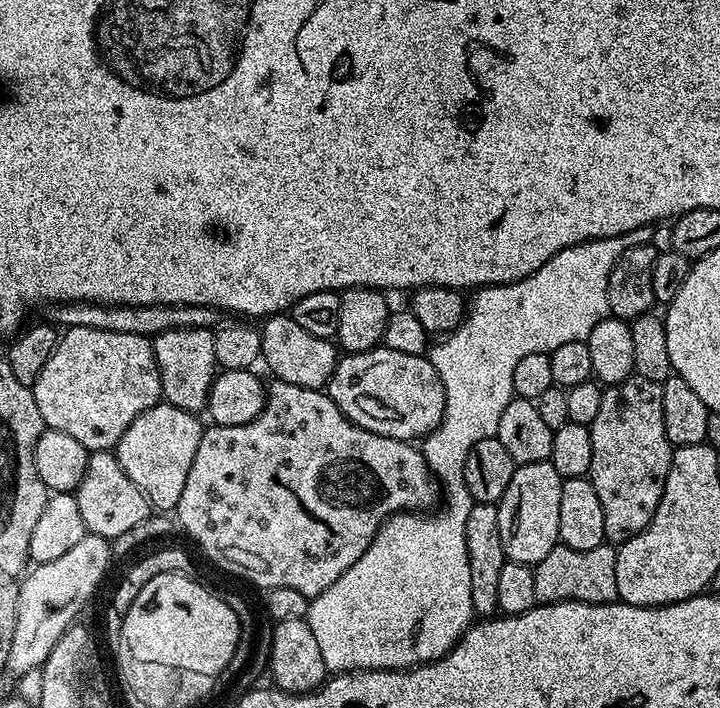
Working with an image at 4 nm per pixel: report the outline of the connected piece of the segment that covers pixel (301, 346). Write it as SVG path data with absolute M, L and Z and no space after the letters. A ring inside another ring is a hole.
M277 314L267 317L260 328L262 338L263 367L268 367L275 379L290 382L294 386L323 389L334 374L338 359L338 348L332 340L318 338L298 326L290 314Z

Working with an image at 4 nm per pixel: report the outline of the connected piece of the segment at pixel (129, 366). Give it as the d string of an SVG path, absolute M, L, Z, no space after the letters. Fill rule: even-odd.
M70 328L61 335L31 390L45 425L70 434L89 453L115 449L130 422L162 400L160 371L149 337L89 328Z

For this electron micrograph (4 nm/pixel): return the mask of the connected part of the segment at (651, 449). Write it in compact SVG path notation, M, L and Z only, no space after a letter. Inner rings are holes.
M633 374L622 382L607 385L598 418L594 418L590 427L594 442L590 479L598 494L598 502L602 502L604 539L619 546L650 526L650 518L654 518L654 510L658 510L662 490L666 490L666 474L670 470L674 446L666 438L666 422L662 422L662 384Z

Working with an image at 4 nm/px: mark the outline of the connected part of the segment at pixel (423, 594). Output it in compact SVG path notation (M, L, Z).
M647 224L646 226L638 226L638 230L630 230L626 234L615 236L614 238L588 240L585 244L575 244L558 254L554 254L554 258L550 258L550 262L546 262L546 266L534 270L534 274L530 274L521 280L516 280L513 284L489 284L486 288L475 289L473 296L476 297L470 300L470 307L467 309L462 323L454 331L447 333L441 339L444 340L441 344L433 343L431 345L430 359L434 370L438 370L438 374L442 378L442 386L446 394L446 406L444 407L440 425L423 437L422 451L429 470L440 481L442 507L431 514L398 512L390 517L389 520L385 520L381 524L378 534L370 542L366 554L362 554L362 558L358 558L358 562L354 562L354 566L350 566L350 570L346 570L346 574L342 574L342 578L338 578L338 582L333 582L331 586L326 586L326 590L322 590L322 594L311 597L307 619L310 626L310 634L314 634L314 639L318 642L318 650L322 653L322 662L329 673L369 672L370 670L390 670L394 672L415 668L417 664L431 664L434 660L444 659L446 653L463 638L464 631L470 627L474 620L472 603L470 602L470 558L466 554L466 517L470 515L474 501L470 490L466 490L466 458L470 454L470 450L474 450L474 446L478 442L496 435L498 418L502 418L502 410L506 410L506 406L514 398L512 390L514 386L514 366L518 366L519 360L526 358L526 354L534 354L535 352L549 353L558 350L558 346L562 346L562 342L587 340L590 330L594 330L594 326L598 326L598 322L602 322L610 314L608 311L608 279L614 262L622 254L622 250L626 250L630 246L651 244L652 230L653 225Z

